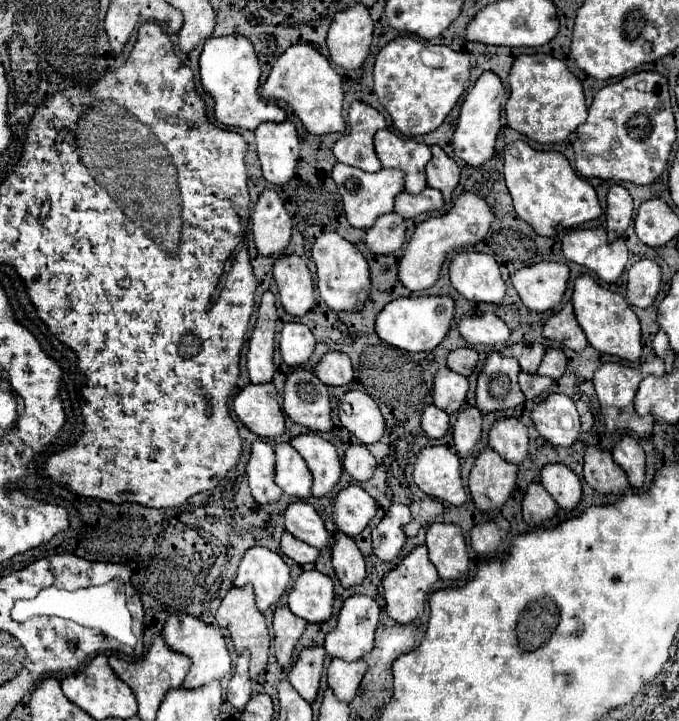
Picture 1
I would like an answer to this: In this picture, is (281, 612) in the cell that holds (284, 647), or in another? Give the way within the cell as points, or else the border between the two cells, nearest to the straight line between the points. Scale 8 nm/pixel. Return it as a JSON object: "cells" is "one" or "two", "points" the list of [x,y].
{"cells":"one","points":[[280,630]]}

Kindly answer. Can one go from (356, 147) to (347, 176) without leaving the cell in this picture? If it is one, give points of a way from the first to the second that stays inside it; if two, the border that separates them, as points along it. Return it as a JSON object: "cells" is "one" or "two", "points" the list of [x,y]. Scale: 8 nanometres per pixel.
{"cells":"two","points":[[337,162],[346,163],[346,165],[358,167],[358,169],[362,169],[362,171],[367,172],[376,172],[380,171],[380,169],[383,168]]}

